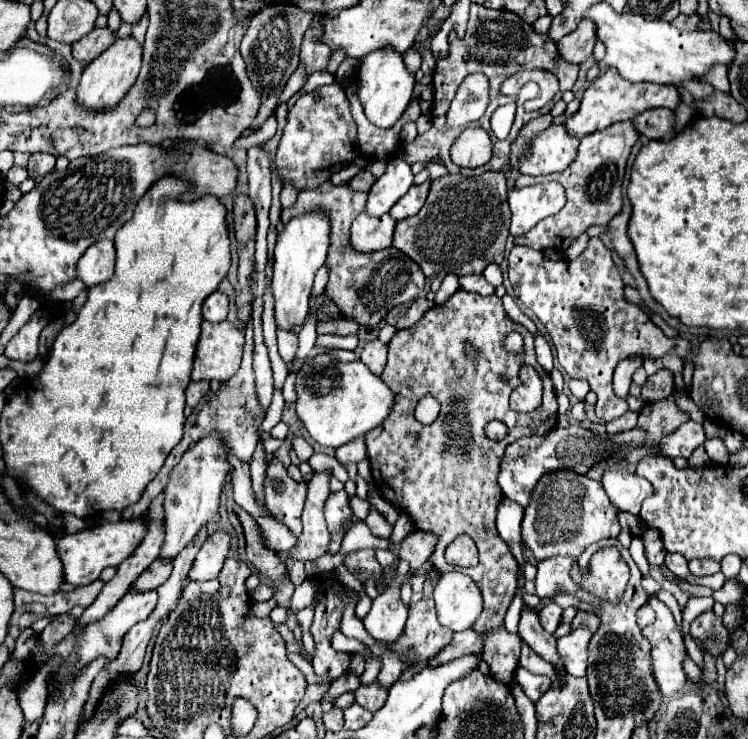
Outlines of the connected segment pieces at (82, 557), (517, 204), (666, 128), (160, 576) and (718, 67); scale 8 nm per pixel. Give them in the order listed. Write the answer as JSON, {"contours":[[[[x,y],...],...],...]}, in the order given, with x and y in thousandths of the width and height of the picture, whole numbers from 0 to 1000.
{"contours":[[[[158,705],[158,708],[134,708],[107,721],[75,729],[75,748],[86,765],[86,786],[96,794],[120,792],[134,781],[136,770],[158,767],[166,756],[171,756],[187,737],[193,721],[195,713],[190,705]]],[[[742,245],[705,252],[703,256],[682,256],[679,261],[679,275],[684,283],[684,307],[682,318],[701,318],[709,313],[719,299],[725,299],[733,291],[743,291],[754,280],[754,256],[751,250]]],[[[869,147],[858,156],[850,156],[845,161],[853,183],[861,183],[866,188],[888,188],[896,185],[901,172],[901,150],[896,147]]],[[[211,756],[206,762],[201,762],[201,767],[174,792],[174,800],[203,800],[211,797],[230,775],[230,762],[211,762]]],[[[957,85],[957,88],[952,88],[952,93],[949,93],[944,101],[933,104],[933,110],[939,110],[939,112],[949,112],[949,115],[952,115],[955,120],[960,120],[960,123],[976,123],[971,96],[973,96],[971,88]]]]}

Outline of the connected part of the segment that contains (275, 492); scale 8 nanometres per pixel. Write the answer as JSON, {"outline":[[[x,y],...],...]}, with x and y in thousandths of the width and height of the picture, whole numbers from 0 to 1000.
{"outline":[[[358,621],[353,648],[353,681],[361,686],[366,700],[377,702],[393,724],[404,721],[404,697],[409,678],[409,654],[396,654],[385,645],[382,632],[369,621]]]}

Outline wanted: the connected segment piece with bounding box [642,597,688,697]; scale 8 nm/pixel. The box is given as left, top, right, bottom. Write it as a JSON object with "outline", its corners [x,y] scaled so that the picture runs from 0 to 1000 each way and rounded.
{"outline":[[[869,811],[866,819],[877,827],[877,840],[866,848],[858,851],[858,862],[869,865],[869,892],[872,892],[872,903],[874,903],[874,919],[880,924],[880,932],[885,935],[888,943],[901,943],[906,940],[909,935],[920,932],[917,930],[917,913],[914,913],[914,905],[912,905],[912,894],[917,889],[917,876],[914,876],[914,867],[912,867],[912,859],[904,848],[904,840],[898,835],[898,827],[882,816],[880,811]]]}

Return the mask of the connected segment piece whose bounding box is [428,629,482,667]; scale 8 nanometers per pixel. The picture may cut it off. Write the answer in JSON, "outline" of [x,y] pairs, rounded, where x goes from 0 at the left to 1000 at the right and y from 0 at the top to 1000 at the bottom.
{"outline":[[[631,851],[607,857],[604,867],[599,876],[594,876],[586,886],[580,886],[578,894],[572,894],[575,903],[586,903],[586,897],[596,897],[596,894],[607,894],[618,886],[636,886],[644,881],[644,862],[636,859]]]}

